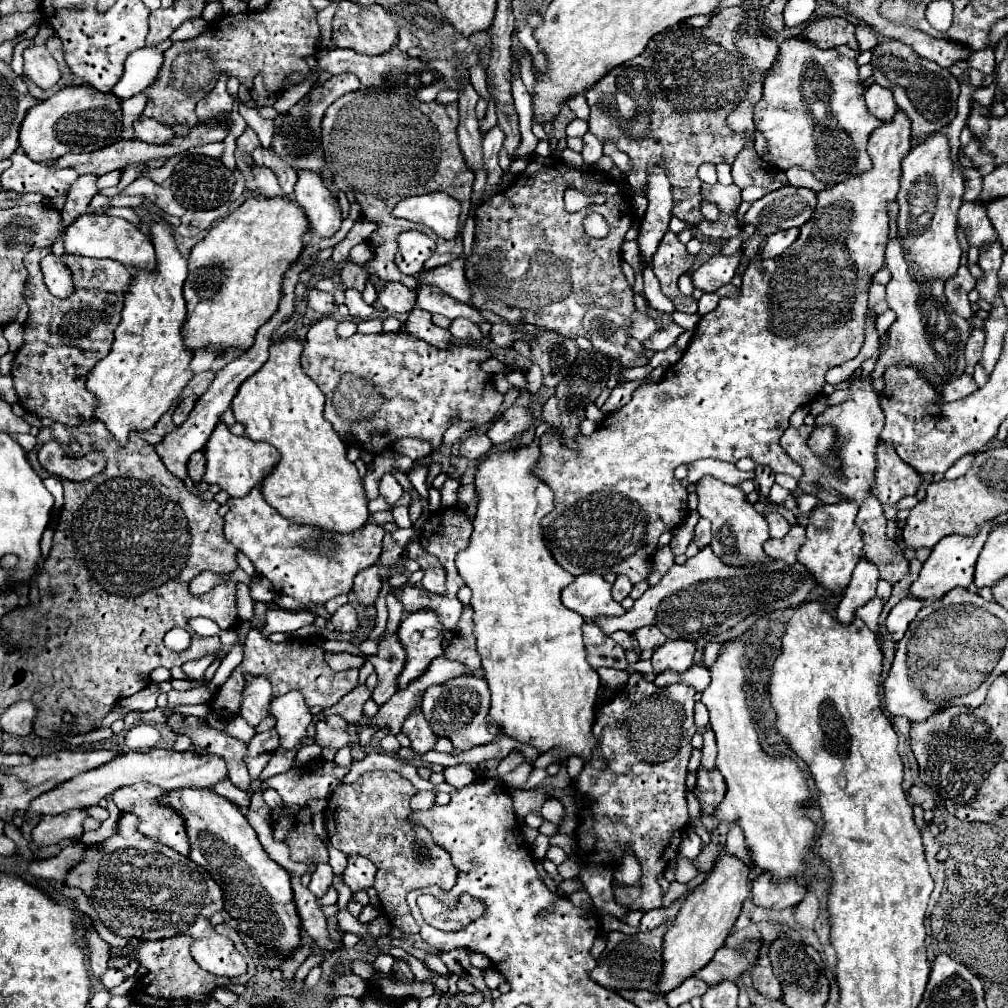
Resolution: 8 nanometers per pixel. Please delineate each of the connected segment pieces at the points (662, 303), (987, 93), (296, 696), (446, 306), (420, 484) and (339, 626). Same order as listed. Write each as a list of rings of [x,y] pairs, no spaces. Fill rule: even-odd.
[[[651,265],[645,267],[645,271],[643,271],[643,279],[645,279],[643,295],[645,295],[647,303],[649,303],[649,307],[659,309],[659,311],[665,311],[665,313],[673,313],[675,307],[673,307],[673,303],[661,293],[661,289],[659,289],[659,281],[657,281],[657,277],[655,277],[655,273],[653,273],[653,269],[651,269]]]
[[[994,80],[988,87],[977,89],[971,97],[971,107],[973,103],[987,104],[987,107],[990,107],[993,102],[996,86],[997,83]]]
[[[291,691],[275,697],[271,701],[271,715],[277,719],[275,729],[281,735],[281,747],[293,751],[297,741],[307,735],[307,725],[313,719],[301,691]]]
[[[419,285],[417,287],[415,309],[423,309],[423,311],[429,311],[429,313],[439,313],[439,315],[445,315],[449,319],[467,317],[477,325],[483,323],[483,317],[477,309],[473,309],[467,303],[459,303],[459,301],[451,299],[447,293],[439,291],[439,287],[431,287],[431,285]]]
[[[415,467],[409,471],[409,481],[411,485],[415,487],[415,491],[419,493],[421,499],[429,499],[429,489],[427,489],[427,483],[425,483],[425,477],[427,477],[427,467]]]
[[[347,603],[343,607],[339,607],[335,611],[335,615],[331,617],[331,625],[337,629],[337,631],[345,631],[345,633],[351,633],[355,631],[355,627],[359,625],[357,621],[357,611]]]

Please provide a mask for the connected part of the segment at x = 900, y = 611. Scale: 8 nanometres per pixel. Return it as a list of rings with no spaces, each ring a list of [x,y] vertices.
[[[903,599],[903,601],[899,601],[893,609],[891,609],[891,613],[889,613],[889,617],[887,617],[887,621],[885,621],[885,627],[887,627],[887,633],[889,633],[889,637],[893,639],[893,641],[899,641],[901,637],[903,637],[903,633],[907,631],[907,627],[909,627],[909,623],[915,619],[915,615],[917,615],[917,611],[923,607],[925,603],[923,601],[917,601],[917,599]]]

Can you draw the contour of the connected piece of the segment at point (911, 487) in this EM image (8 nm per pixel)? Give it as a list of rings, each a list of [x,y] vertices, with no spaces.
[[[881,443],[877,447],[877,483],[875,495],[883,505],[897,505],[903,497],[915,495],[921,477],[903,463],[893,447]]]

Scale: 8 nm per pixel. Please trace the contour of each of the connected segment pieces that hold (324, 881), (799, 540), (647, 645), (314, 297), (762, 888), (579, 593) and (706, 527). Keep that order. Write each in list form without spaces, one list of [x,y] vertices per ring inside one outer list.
[[[317,863],[317,869],[311,877],[311,883],[309,883],[309,891],[315,895],[315,897],[323,897],[327,893],[327,889],[331,887],[331,881],[333,881],[333,869],[331,865],[323,865],[323,863]]]
[[[793,525],[787,537],[783,539],[769,539],[765,541],[763,549],[771,559],[781,559],[785,563],[795,563],[797,561],[797,551],[805,543],[805,527]]]
[[[643,627],[631,635],[639,643],[639,649],[653,649],[653,647],[659,647],[661,643],[667,641],[667,637],[657,627]]]
[[[311,289],[309,295],[307,295],[307,305],[323,315],[329,315],[333,313],[333,295],[331,293],[325,293],[325,291],[317,291],[317,289]]]
[[[769,875],[753,879],[751,897],[757,907],[765,909],[787,909],[803,901],[807,889],[799,883],[771,883]]]
[[[597,573],[575,577],[573,583],[561,591],[561,601],[565,607],[583,615],[585,619],[625,613],[625,609],[617,601],[613,601],[611,585]]]
[[[699,517],[699,523],[695,527],[695,537],[697,537],[699,547],[705,547],[711,541],[711,523],[707,519]]]

